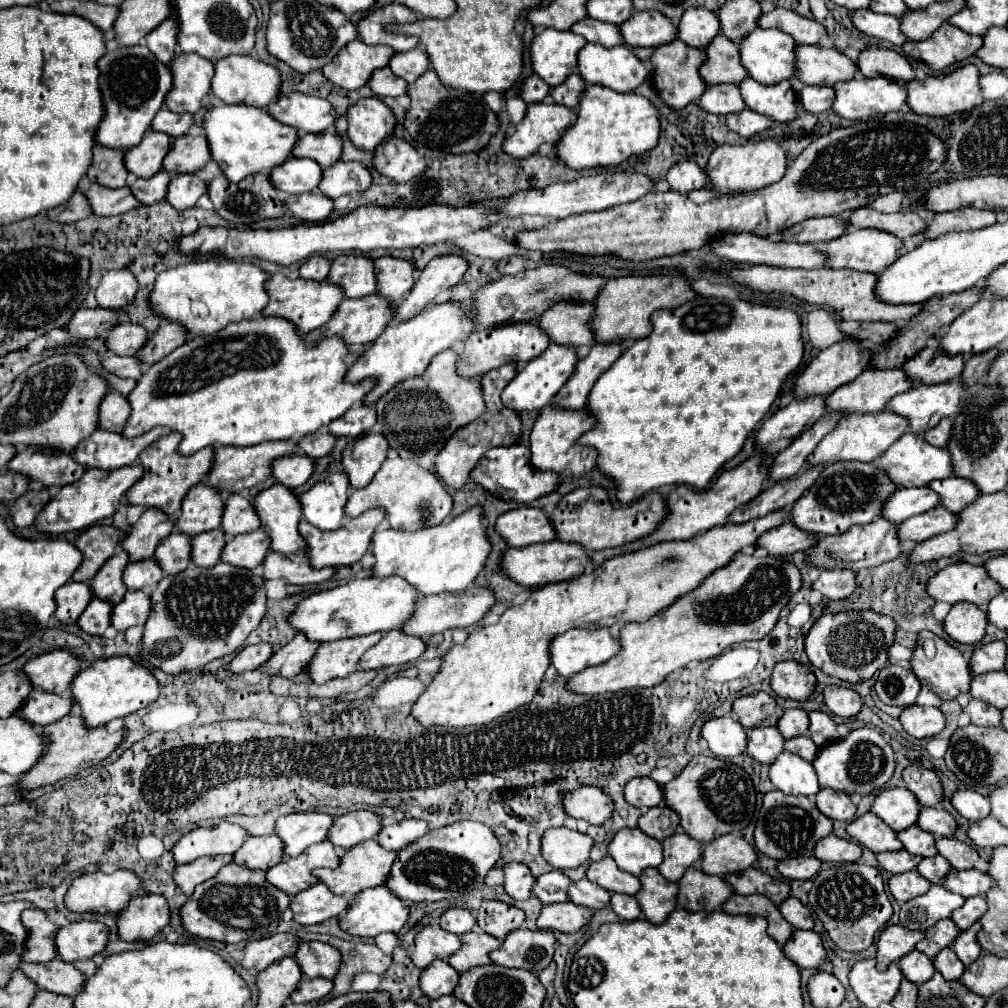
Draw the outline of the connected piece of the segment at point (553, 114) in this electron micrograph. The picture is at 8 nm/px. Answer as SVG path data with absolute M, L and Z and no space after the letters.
M553 102L531 104L523 122L517 124L515 134L505 138L503 150L515 158L529 158L537 154L541 144L557 144L561 136L575 124L577 112Z

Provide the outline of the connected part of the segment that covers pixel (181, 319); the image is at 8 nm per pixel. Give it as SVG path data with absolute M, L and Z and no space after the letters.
M209 258L203 262L189 262L161 272L149 294L151 312L171 322L181 324L189 336L211 336L229 322L257 318L267 306L267 292L263 282L267 274L247 260Z

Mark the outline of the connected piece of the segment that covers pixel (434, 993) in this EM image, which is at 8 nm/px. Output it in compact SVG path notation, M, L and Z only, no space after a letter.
M435 960L435 964L429 964L421 974L421 990L431 1000L445 994L453 994L457 982L459 972L445 960Z

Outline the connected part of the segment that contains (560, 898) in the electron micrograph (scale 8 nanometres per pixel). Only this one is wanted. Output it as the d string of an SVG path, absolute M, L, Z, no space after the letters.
M553 870L553 872L547 872L537 878L533 892L543 904L565 902L565 900L569 900L569 896L567 896L569 884L571 884L569 876L565 876L561 870Z

